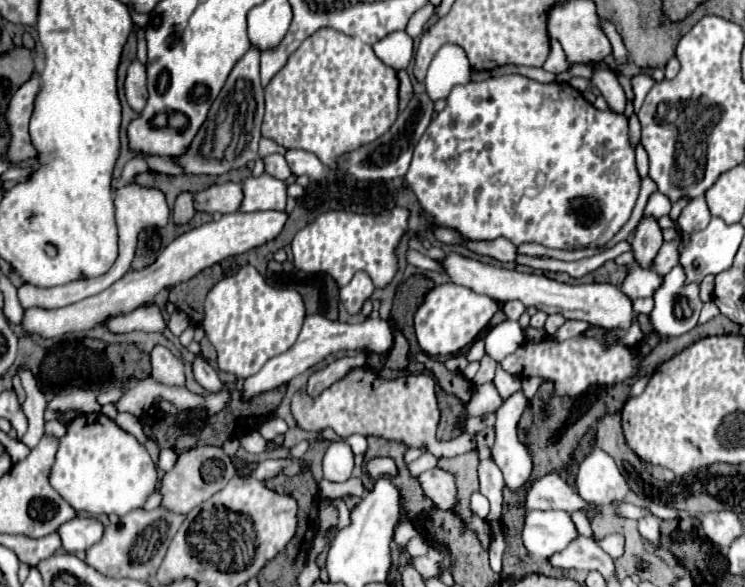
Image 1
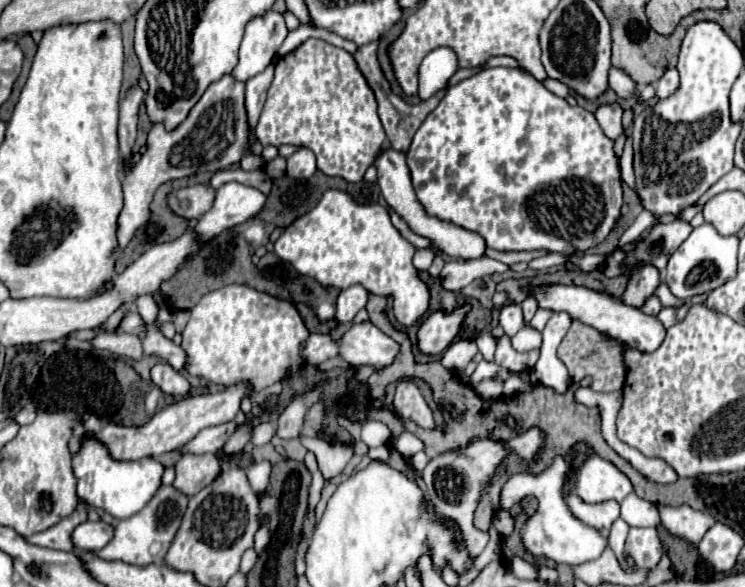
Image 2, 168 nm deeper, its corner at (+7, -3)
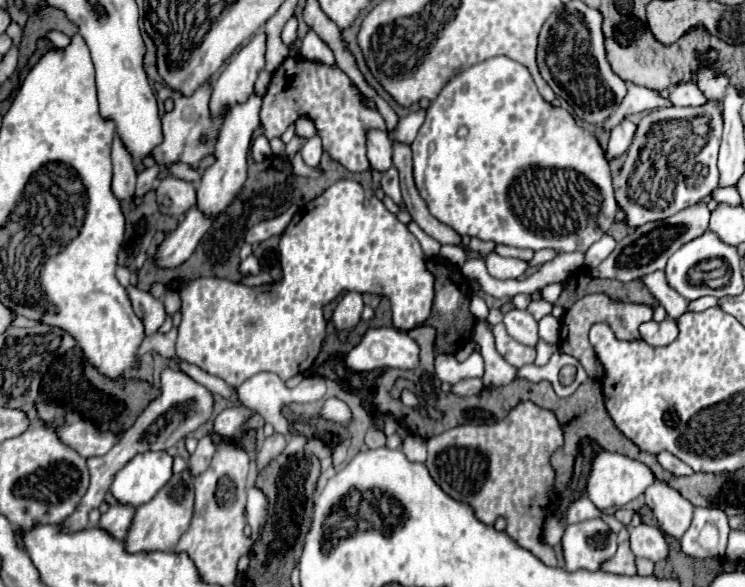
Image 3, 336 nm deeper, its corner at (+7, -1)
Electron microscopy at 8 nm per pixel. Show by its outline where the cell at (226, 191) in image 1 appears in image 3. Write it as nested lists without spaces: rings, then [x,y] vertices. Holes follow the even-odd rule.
[[[166,176],[156,188],[158,208],[166,216],[180,216],[196,204],[196,188],[180,178]]]

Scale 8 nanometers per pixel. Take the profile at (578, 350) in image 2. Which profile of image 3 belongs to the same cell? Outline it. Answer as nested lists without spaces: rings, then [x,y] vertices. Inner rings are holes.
[[[576,302],[570,310],[566,310],[564,320],[562,320],[562,334],[560,334],[560,350],[564,350],[566,354],[578,358],[582,362],[582,366],[586,368],[588,376],[592,380],[602,376],[602,368],[600,362],[596,360],[594,350],[590,348],[588,342],[588,330],[592,324],[596,322],[606,322],[618,340],[640,340],[640,330],[638,326],[644,322],[652,320],[652,308],[644,306],[644,304],[622,304],[622,302]]]

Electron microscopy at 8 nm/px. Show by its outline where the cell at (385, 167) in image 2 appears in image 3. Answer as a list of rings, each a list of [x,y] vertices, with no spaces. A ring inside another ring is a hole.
[[[368,130],[366,132],[366,150],[370,166],[376,170],[388,170],[392,166],[392,142],[386,132]]]

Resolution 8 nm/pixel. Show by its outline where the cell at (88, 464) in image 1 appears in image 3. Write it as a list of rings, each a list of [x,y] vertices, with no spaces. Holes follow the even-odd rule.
[[[144,452],[134,456],[114,478],[112,494],[122,504],[140,506],[156,496],[170,480],[174,458],[168,452]]]

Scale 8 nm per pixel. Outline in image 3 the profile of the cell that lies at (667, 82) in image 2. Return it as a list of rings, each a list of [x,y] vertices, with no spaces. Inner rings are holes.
[[[694,82],[678,84],[670,92],[670,100],[674,106],[702,106],[706,104],[706,96],[698,90]]]

